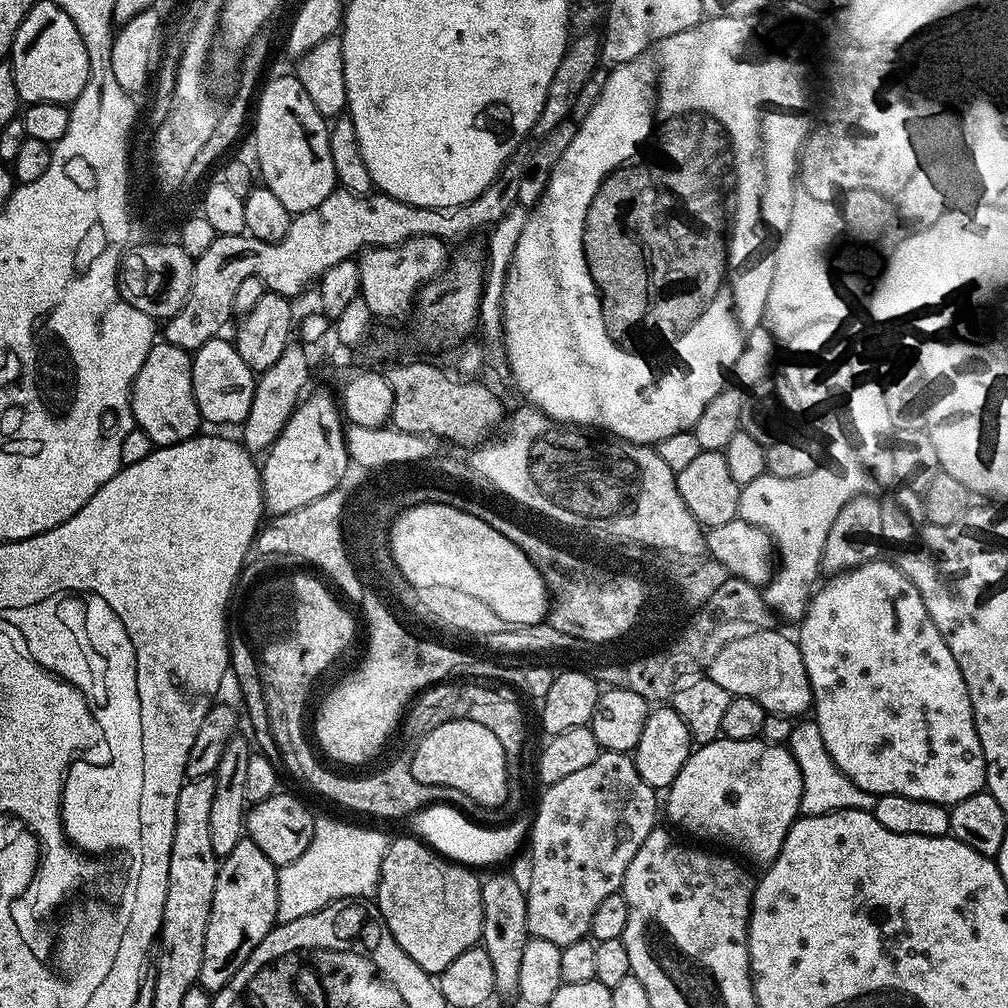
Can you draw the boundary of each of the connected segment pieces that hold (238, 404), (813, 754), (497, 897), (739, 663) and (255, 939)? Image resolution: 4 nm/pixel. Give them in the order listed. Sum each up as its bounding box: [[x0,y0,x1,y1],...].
[[192,338,257,425],[786,719,877,816],[480,872,530,992],[706,630,812,718],[199,839,278,994]]

